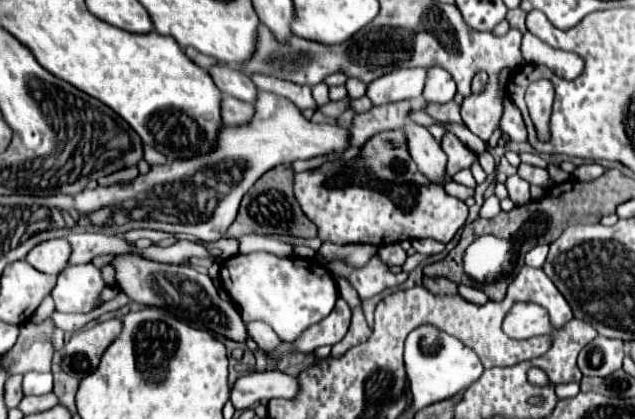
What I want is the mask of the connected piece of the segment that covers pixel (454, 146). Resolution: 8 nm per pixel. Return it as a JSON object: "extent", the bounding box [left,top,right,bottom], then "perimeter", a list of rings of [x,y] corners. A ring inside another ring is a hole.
{"extent":[441,133,477,177],"perimeter":[[[445,133],[443,139],[441,139],[441,147],[443,151],[447,153],[449,157],[449,163],[447,163],[447,175],[453,177],[457,171],[465,169],[465,167],[471,167],[475,161],[477,161],[477,155],[473,151],[469,151],[455,135],[451,133]]]}

